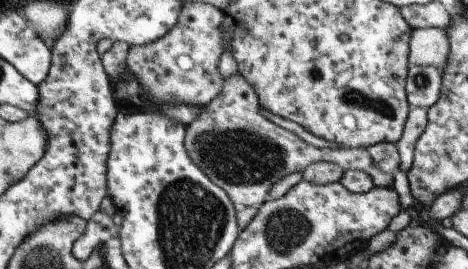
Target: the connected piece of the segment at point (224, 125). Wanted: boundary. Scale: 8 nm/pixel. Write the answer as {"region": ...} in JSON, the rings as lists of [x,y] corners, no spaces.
{"region":[[[237,72],[225,78],[222,83],[222,90],[209,104],[206,104],[200,114],[185,126],[183,145],[189,159],[211,180],[217,187],[220,187],[231,200],[233,205],[241,203],[243,207],[261,205],[267,199],[270,185],[281,179],[284,175],[301,171],[307,164],[315,162],[329,162],[338,165],[342,171],[359,170],[366,173],[378,188],[390,188],[393,176],[383,173],[371,159],[365,147],[363,148],[318,148],[308,145],[297,134],[283,129],[271,123],[258,110],[258,97],[253,91],[250,83]]]}

